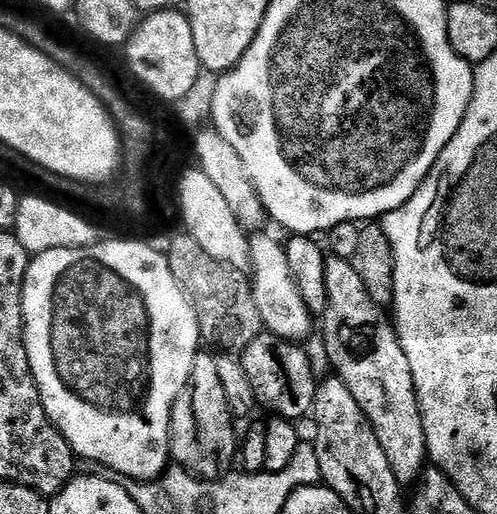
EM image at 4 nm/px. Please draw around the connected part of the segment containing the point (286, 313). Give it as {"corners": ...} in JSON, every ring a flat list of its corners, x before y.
{"corners":[[268,235,251,236,252,266,250,278,254,301,258,301,258,311,265,328,280,339,289,341,303,340,303,335,311,329,314,316,306,309,306,301,302,301,302,293,292,275,288,252,283,242,271,239]]}

